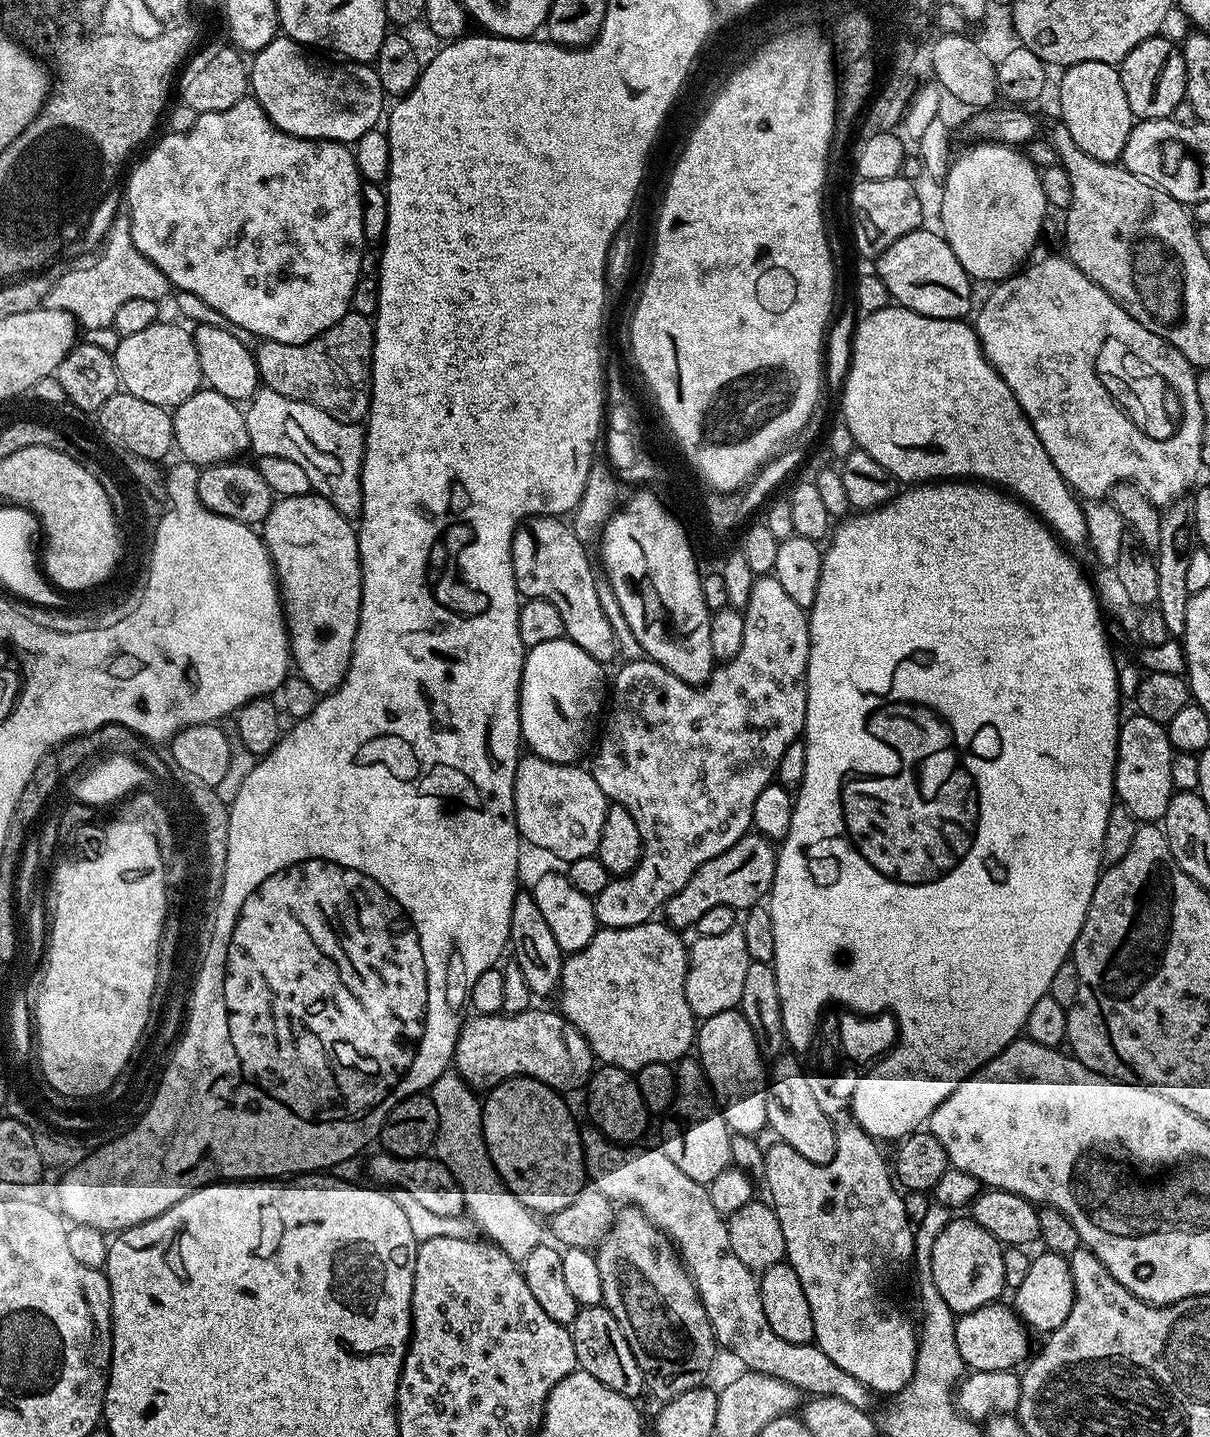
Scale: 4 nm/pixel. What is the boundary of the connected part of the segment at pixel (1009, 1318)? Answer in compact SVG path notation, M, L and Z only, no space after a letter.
M1000 1302L988 1304L973 1312L963 1313L955 1321L958 1354L962 1354L965 1365L969 1369L978 1372L989 1372L990 1370L1010 1372L1017 1367L1015 1364L1023 1365L1029 1359L1029 1329L1025 1327L1011 1307L1003 1308L1002 1305L1003 1303Z

